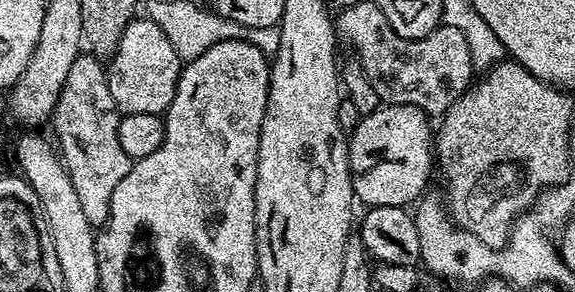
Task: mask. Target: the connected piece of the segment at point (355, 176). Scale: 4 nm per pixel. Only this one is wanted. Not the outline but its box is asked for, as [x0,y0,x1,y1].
[347,104,433,208]

